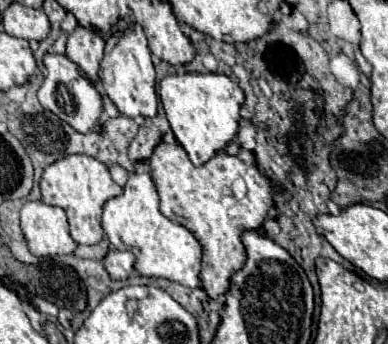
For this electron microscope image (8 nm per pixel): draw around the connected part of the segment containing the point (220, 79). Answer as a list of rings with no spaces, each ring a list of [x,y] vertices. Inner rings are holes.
[[[180,74],[166,76],[160,82],[160,100],[172,132],[188,152],[194,166],[202,166],[216,152],[224,150],[238,132],[240,106],[244,102],[242,88],[224,74]]]

